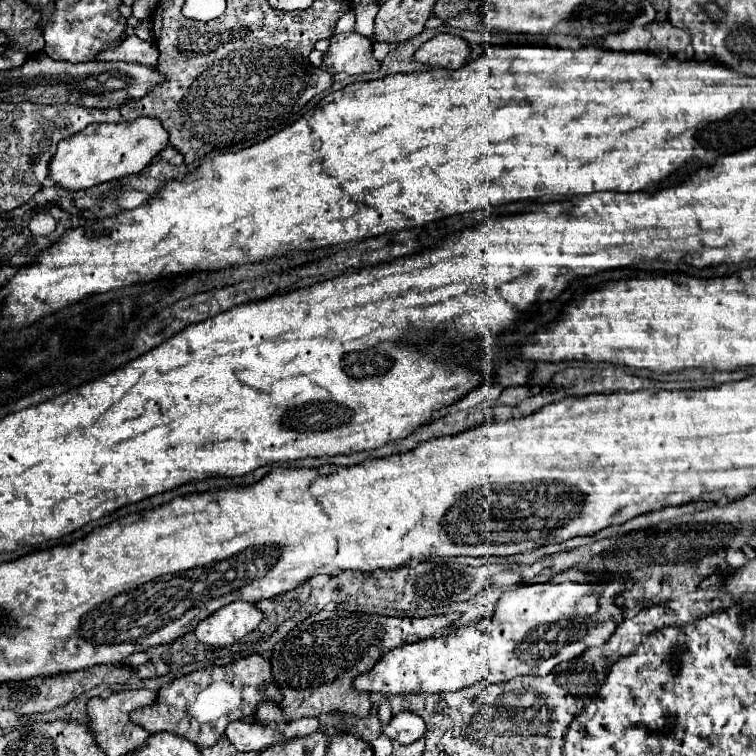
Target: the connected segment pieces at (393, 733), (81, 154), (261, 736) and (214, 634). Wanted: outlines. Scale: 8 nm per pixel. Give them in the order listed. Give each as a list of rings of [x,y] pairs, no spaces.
[[[402,711],[396,713],[388,725],[384,725],[382,733],[388,735],[392,741],[398,741],[402,745],[410,745],[414,741],[418,741],[426,731],[424,719],[420,715],[416,715],[414,711]]]
[[[138,117],[134,121],[92,125],[76,133],[74,139],[66,139],[60,143],[52,159],[50,177],[64,189],[68,187],[88,189],[106,181],[116,181],[126,175],[140,173],[166,145],[168,131],[162,127],[160,119],[154,117]]]
[[[234,721],[224,735],[238,751],[262,751],[274,743],[284,741],[284,735],[256,721]]]
[[[246,601],[224,605],[196,627],[196,637],[206,645],[232,645],[262,621],[262,613]]]

